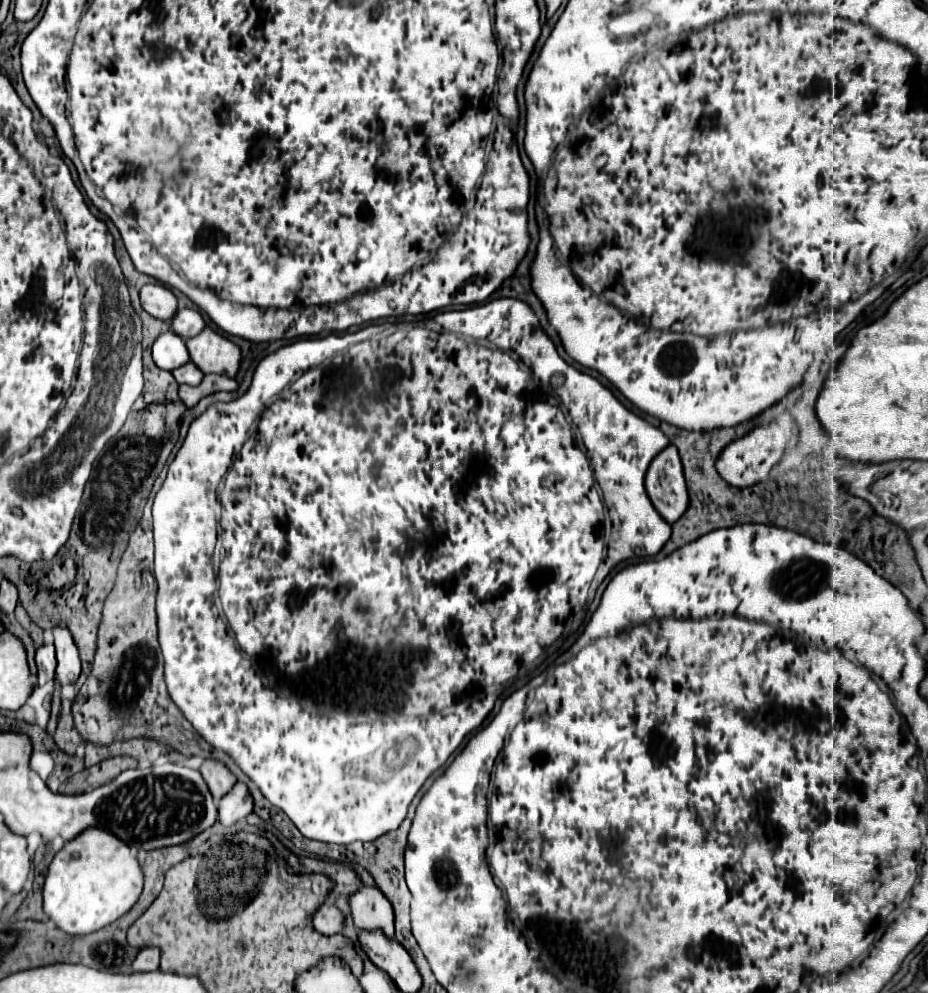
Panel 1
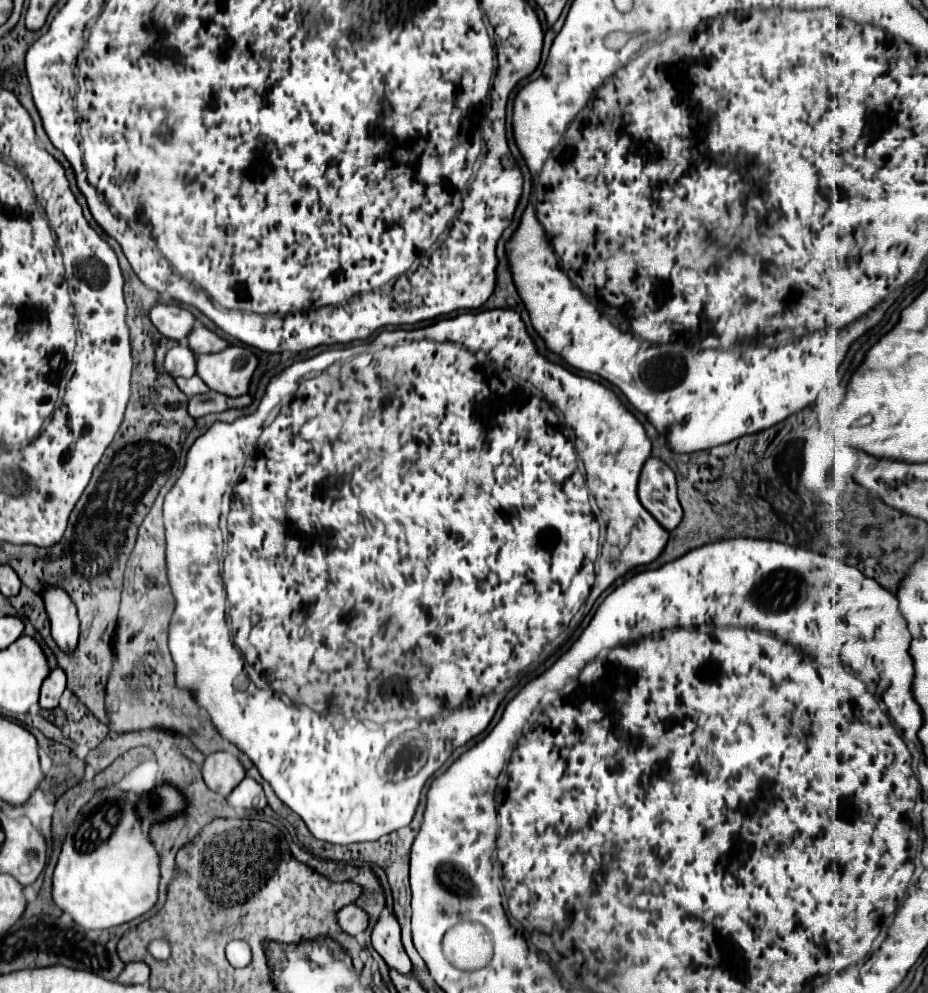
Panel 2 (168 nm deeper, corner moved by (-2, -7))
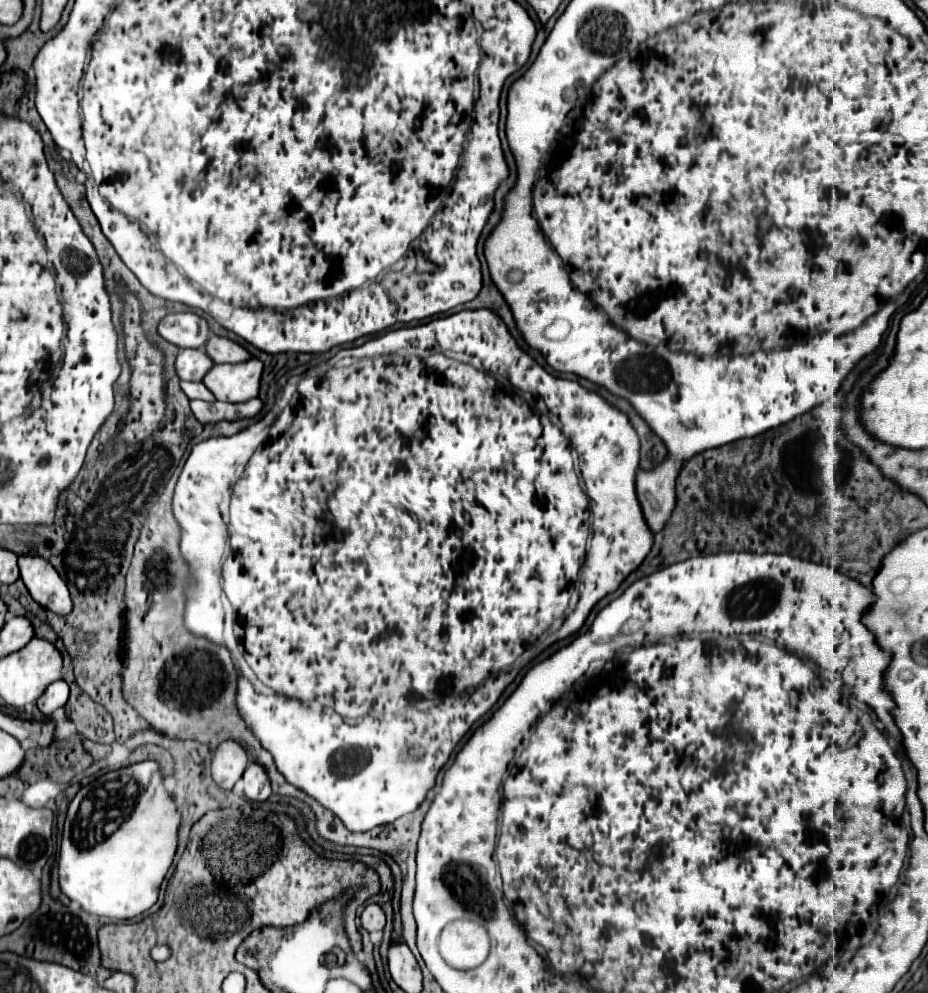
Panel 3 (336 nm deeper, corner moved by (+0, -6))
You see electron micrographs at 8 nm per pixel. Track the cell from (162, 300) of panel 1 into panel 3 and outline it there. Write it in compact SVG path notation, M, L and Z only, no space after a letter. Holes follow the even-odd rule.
M169 313L159 321L159 335L181 349L199 349L209 339L209 327L207 321L195 313Z

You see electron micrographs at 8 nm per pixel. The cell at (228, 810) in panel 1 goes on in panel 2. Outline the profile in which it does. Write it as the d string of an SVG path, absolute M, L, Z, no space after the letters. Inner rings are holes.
M245 776L239 786L231 792L231 796L227 798L229 804L233 808L253 808L253 810L261 810L267 806L267 798L263 792L263 786L259 782L255 782L253 778Z

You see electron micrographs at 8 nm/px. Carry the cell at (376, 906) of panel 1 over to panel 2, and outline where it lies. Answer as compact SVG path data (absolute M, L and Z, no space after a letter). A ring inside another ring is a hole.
M383 912L381 918L377 920L373 934L373 948L383 956L383 960L387 962L387 966L391 970L397 970L405 976L411 976L413 972L413 964L401 944L401 930L399 930L399 922L393 914Z

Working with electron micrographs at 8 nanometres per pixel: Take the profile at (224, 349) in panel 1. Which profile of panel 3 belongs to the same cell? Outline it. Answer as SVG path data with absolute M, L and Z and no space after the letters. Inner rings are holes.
M255 357L241 363L215 363L203 377L205 387L215 395L217 401L243 403L259 393L263 363Z

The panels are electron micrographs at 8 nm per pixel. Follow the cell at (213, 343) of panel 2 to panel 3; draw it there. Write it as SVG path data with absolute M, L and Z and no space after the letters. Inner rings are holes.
M211 335L205 343L205 353L213 359L213 363L239 363L249 359L251 355L231 339Z

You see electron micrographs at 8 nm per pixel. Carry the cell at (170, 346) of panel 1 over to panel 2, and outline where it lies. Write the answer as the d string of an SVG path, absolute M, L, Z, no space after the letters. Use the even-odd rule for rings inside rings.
M173 346L169 352L167 352L167 358L165 358L165 368L167 368L167 374L177 378L177 376L183 376L183 378L191 378L195 376L195 352L191 352L191 348L187 346Z

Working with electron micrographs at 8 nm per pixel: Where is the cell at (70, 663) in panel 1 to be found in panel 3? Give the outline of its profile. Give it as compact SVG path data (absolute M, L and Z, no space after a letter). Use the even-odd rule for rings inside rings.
M19 557L19 571L31 597L41 607L53 611L59 617L65 617L73 611L73 601L65 581L49 563L45 563L45 559Z

